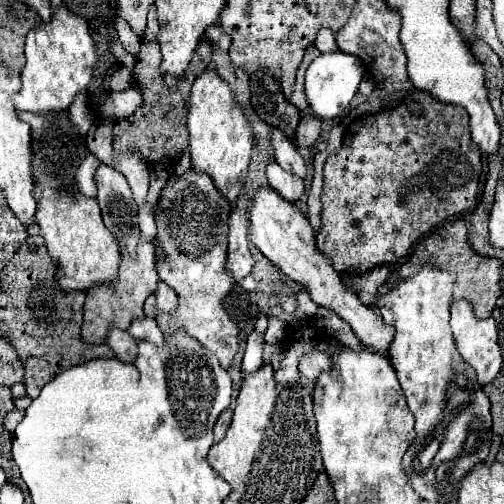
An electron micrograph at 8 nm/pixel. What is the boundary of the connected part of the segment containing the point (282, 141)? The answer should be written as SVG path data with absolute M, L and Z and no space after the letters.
M278 128L272 130L272 144L274 144L274 152L276 152L276 162L278 162L284 170L288 170L288 172L300 176L302 180L306 180L308 168L306 168L306 164L304 164L304 158L300 156L296 144L290 142Z

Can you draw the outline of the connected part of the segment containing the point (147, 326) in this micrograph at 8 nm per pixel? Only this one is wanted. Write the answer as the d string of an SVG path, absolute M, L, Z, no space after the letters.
M144 318L144 320L138 320L138 322L134 320L132 326L128 328L128 332L130 332L130 336L132 336L134 340L152 342L152 344L158 346L158 348L164 346L164 336L162 336L156 320L152 320L152 318Z

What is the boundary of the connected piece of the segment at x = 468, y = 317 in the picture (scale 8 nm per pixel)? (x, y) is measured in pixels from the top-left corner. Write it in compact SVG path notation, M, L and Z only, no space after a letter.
M454 302L450 308L450 314L452 314L450 326L452 326L452 334L454 334L454 344L460 352L460 356L464 356L464 362L468 362L476 370L480 386L492 382L502 366L502 354L498 348L498 330L496 330L494 320L492 318L478 320L468 302Z

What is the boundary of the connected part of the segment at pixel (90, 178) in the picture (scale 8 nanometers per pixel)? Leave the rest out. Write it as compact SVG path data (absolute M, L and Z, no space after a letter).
M88 153L84 164L80 164L80 172L76 174L74 186L78 188L80 194L84 194L88 198L96 198L96 168L98 168L98 164L100 164L100 160L94 154Z

